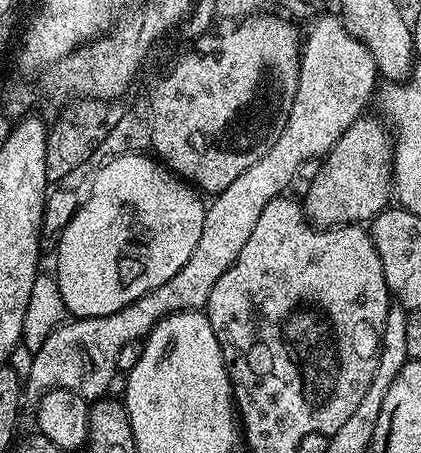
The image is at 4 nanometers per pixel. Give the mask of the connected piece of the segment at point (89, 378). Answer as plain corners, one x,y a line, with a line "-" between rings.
338,16
322,17
305,33
305,40
301,45
297,99
293,103
293,111
289,111
289,123
285,123
285,131
281,131
277,143
273,143
273,147
269,147
269,151
265,151
265,155
261,155
261,159
257,159
257,163
253,163
253,167
249,167
245,175
237,175
237,179
233,179
229,187
214,194
212,201
215,202
206,206
207,214
201,227
201,239
197,239
197,247
193,247
193,255
189,257
188,263
185,263
171,280
147,292
141,299
127,304
121,311
114,312
113,315
74,318
51,332
44,345
34,352
32,367
25,376
25,389
28,394
42,395
48,391
65,389
86,399
102,398
106,394
103,392
110,387
111,380
115,377
118,357
125,344
133,340
144,340
151,329
169,314
202,310
210,299
210,292
213,291
217,279
221,279
221,275
229,271
237,255
241,255
241,247
245,247
249,235
253,235
253,227
257,227
261,211
265,211
265,207
274,197
284,196
290,190
287,188
297,181
299,169
304,162
326,157
337,139
341,139
341,135
349,131
357,118
364,116
366,109
363,108
373,101
373,94
377,89
374,57
366,46
346,29

